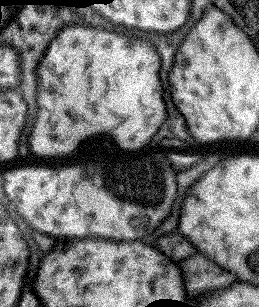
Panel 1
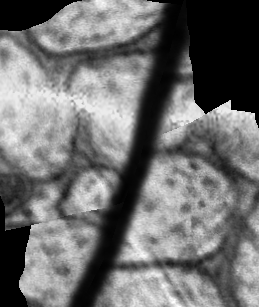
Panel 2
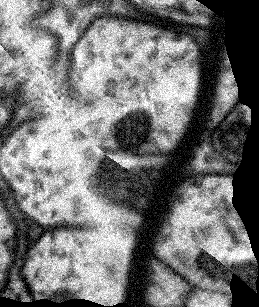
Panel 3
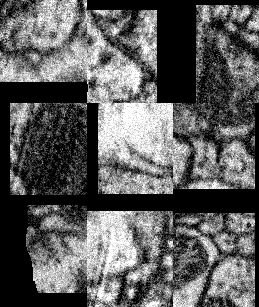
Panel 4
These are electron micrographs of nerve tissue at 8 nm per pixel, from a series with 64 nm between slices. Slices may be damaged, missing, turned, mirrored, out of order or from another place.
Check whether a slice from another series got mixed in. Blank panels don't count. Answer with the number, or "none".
4

